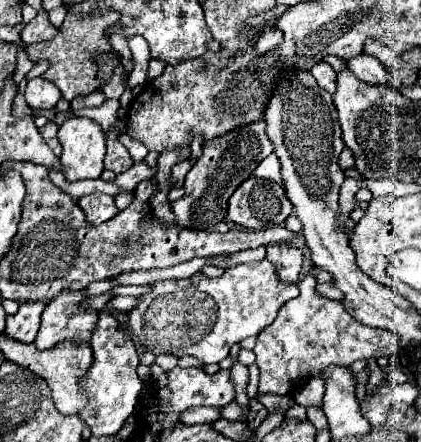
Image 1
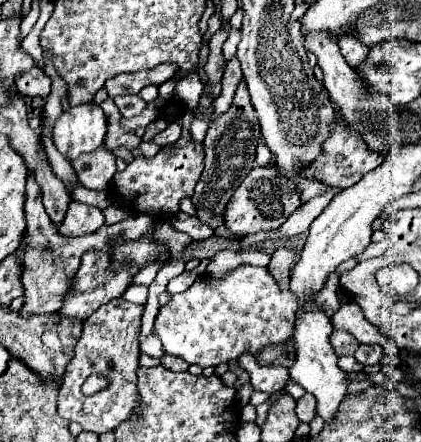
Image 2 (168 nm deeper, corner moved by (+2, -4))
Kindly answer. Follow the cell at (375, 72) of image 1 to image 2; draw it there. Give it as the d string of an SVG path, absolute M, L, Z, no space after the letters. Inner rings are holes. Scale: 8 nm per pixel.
M353 33L339 35L339 49L351 67L359 67L359 63L367 57L367 47Z

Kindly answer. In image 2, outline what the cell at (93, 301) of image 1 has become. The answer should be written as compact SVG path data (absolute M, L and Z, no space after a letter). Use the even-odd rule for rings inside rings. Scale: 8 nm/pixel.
M131 285L122 295L122 298L135 304L145 304L147 295L148 287L144 285Z

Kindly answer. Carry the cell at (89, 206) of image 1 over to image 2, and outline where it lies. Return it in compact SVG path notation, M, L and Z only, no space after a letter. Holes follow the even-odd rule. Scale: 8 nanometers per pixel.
M71 201L67 215L59 227L59 233L63 237L79 237L79 235L95 233L103 223L105 223L105 217L97 207Z

